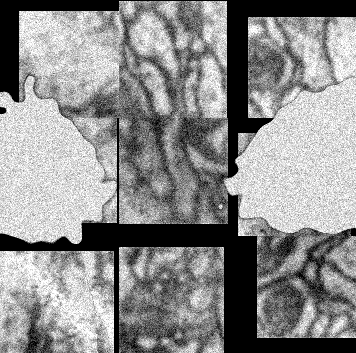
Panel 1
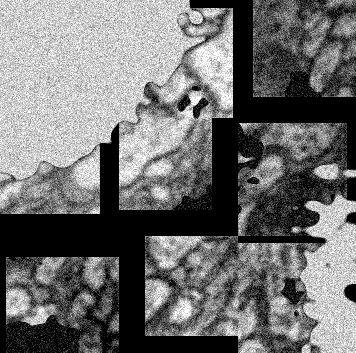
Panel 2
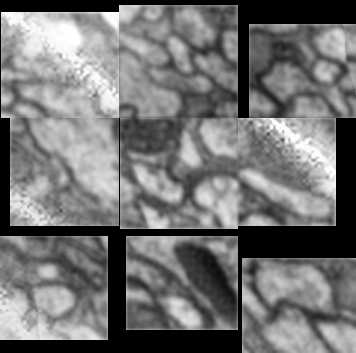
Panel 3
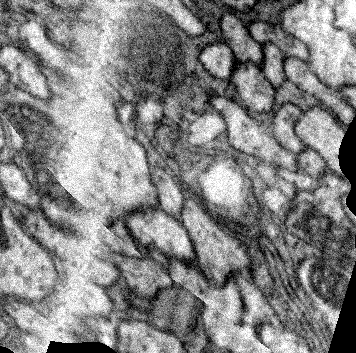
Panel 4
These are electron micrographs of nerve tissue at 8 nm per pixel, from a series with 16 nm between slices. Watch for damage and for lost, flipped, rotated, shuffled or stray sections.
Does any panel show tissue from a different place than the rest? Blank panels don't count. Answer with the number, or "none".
1

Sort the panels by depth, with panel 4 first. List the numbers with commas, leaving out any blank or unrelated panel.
4, 3, 2

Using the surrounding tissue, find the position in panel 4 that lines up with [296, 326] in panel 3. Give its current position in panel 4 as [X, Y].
[211, 257]

